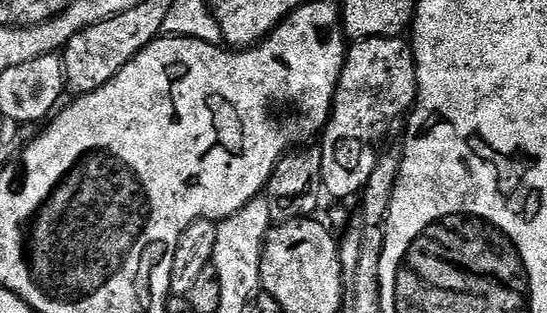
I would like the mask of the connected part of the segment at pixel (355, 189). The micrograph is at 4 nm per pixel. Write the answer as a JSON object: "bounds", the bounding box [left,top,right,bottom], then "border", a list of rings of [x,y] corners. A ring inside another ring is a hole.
{"bounds":[320,36,417,202],"border":[[[377,36],[367,40],[355,40],[347,47],[346,65],[342,68],[340,82],[336,86],[330,120],[326,124],[325,132],[320,137],[322,187],[327,197],[335,196],[338,199],[335,201],[346,202],[349,196],[357,197],[361,193],[368,182],[368,178],[372,178],[372,170],[376,170],[376,162],[380,155],[378,143],[381,142],[382,136],[388,135],[390,127],[398,119],[401,121],[404,114],[413,109],[417,98],[416,62],[409,39],[402,36]]]}

